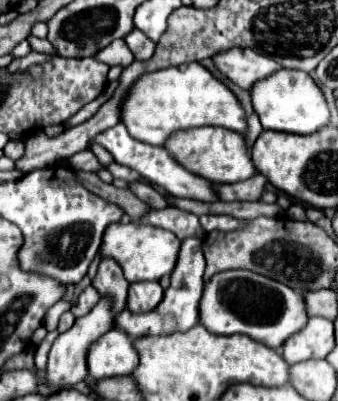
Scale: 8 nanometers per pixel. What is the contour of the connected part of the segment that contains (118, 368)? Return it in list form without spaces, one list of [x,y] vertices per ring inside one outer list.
[[[110,329],[106,335],[96,339],[88,349],[88,373],[94,379],[130,375],[132,367],[136,367],[138,355],[132,347],[132,339],[124,331]]]

